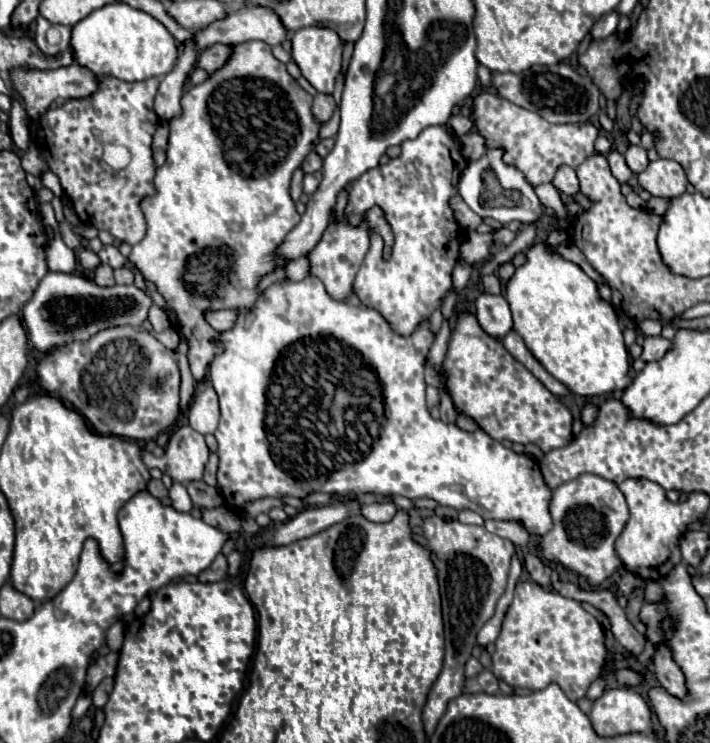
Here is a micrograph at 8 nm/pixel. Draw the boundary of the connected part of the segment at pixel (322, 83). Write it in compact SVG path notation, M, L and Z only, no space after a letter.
M330 28L296 30L292 36L292 60L320 94L332 94L342 66L342 42Z

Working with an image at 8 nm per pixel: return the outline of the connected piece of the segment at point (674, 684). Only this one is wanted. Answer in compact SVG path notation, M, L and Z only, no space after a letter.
M660 646L654 654L654 674L668 694L672 694L680 700L688 694L686 678L682 674L682 670L676 666L676 662L672 660L668 648L664 648L664 646Z

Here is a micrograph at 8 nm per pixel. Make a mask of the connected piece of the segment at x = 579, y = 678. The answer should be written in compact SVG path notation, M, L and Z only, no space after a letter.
M532 580L518 582L496 640L496 652L492 654L490 670L498 680L524 690L542 690L550 684L558 684L564 694L576 702L586 696L590 682L600 676L604 662L602 626L580 602L548 592Z

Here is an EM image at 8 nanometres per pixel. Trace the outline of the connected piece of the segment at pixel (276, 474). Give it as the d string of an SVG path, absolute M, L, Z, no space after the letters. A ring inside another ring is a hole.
M306 276L302 282L284 282L284 284L272 284L270 288L266 288L260 294L256 308L252 308L248 312L238 312L236 326L230 332L222 332L220 336L222 336L224 352L220 356L216 356L208 368L208 376L210 376L214 390L218 392L220 412L222 412L218 430L214 432L214 436L218 440L218 456L220 456L216 480L218 480L222 494L224 494L226 504L230 508L234 508L236 512L242 512L246 504L260 500L260 498L268 498L268 496L272 496L272 498L282 498L282 496L306 498L306 496L310 496L310 490L304 486L314 486L314 492L328 492L328 494L340 494L340 496L372 492L372 494L384 494L384 496L388 496L388 494L390 496L406 496L410 500L430 498L430 500L438 502L440 506L450 506L456 510L464 510L464 508L474 510L484 520L490 520L490 518L518 520L528 528L528 532L534 532L536 536L542 536L544 532L548 532L552 528L552 518L548 514L550 490L544 484L544 478L542 478L542 472L540 472L536 460L528 458L526 454L512 452L510 448L502 446L502 442L490 438L480 428L476 432L466 432L466 430L460 430L456 424L444 424L442 420L434 420L430 416L428 406L426 406L426 398L424 398L424 386L426 386L424 366L426 366L426 354L434 342L434 334L430 332L428 322L420 324L420 328L412 336L406 336L406 338L398 336L392 332L390 324L378 314L378 310L338 302L328 296L320 278ZM352 366L366 368L366 404L300 404L300 380L304 380L304 378L316 380L316 386L314 386L316 400L332 402L334 400L332 390L336 388L336 384L330 384L330 378L334 378L334 376L340 378Z

